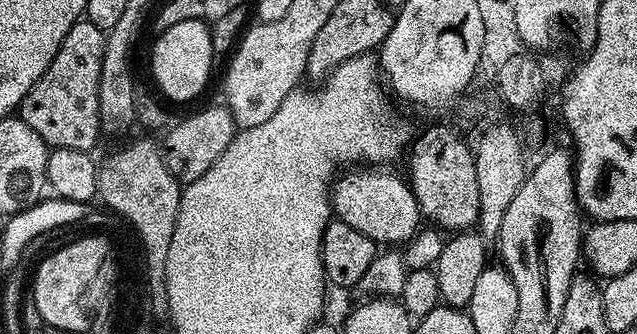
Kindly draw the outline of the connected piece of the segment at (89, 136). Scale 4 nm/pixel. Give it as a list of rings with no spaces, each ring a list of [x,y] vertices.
[[[88,19],[76,21],[72,30],[60,42],[56,58],[44,70],[40,82],[28,90],[16,112],[22,121],[51,149],[67,148],[90,152],[98,140],[98,131],[103,131],[104,121],[100,114],[100,70],[104,62],[106,32]]]

